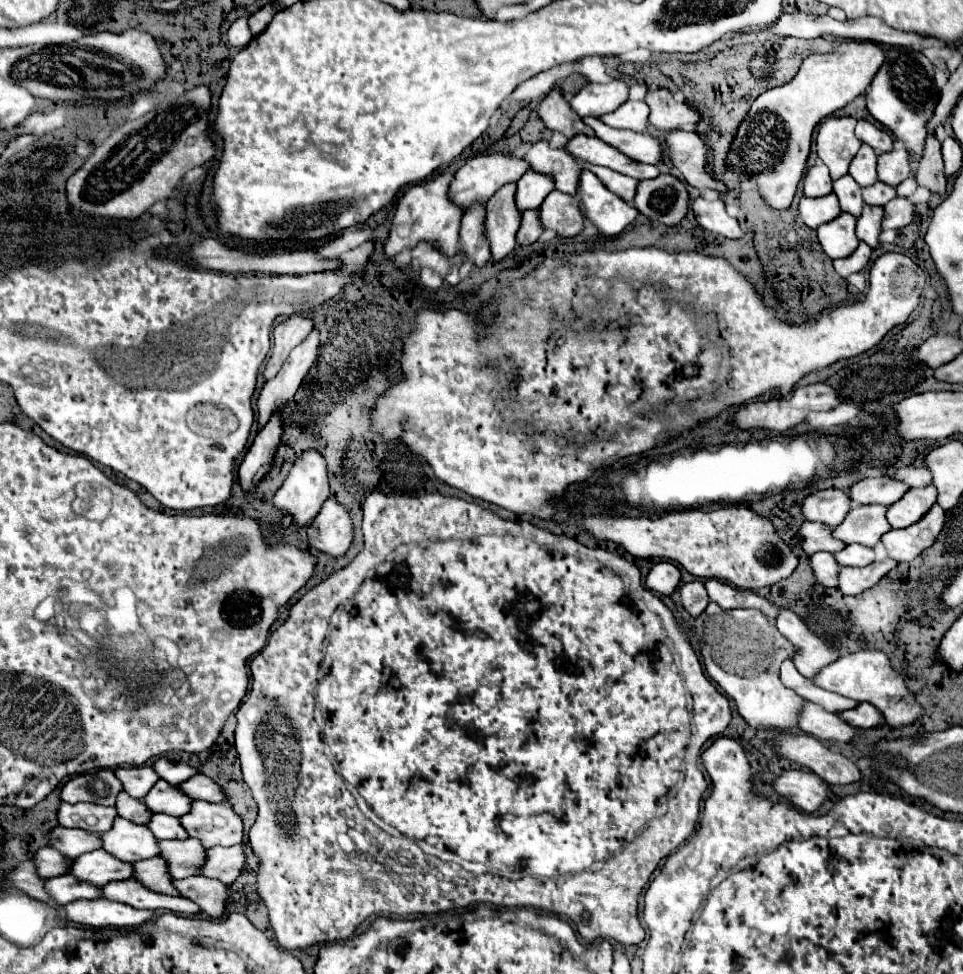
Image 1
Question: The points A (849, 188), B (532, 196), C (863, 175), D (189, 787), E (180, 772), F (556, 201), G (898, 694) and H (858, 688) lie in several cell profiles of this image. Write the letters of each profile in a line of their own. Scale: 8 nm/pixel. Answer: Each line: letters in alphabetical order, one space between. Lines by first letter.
A
B
C
D
E
F
G H

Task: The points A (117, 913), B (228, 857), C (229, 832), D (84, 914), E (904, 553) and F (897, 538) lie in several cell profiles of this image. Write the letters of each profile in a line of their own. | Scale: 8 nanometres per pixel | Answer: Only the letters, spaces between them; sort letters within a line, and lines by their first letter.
A D
B
C
E F

